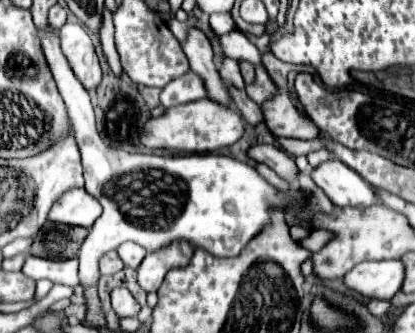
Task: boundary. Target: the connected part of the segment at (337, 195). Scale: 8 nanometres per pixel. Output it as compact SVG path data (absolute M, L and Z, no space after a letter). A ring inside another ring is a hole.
M335 159L315 169L313 181L327 193L327 197L337 207L353 207L359 211L367 211L381 203L377 191L365 179L361 179L357 171L345 167L343 163L337 163Z

